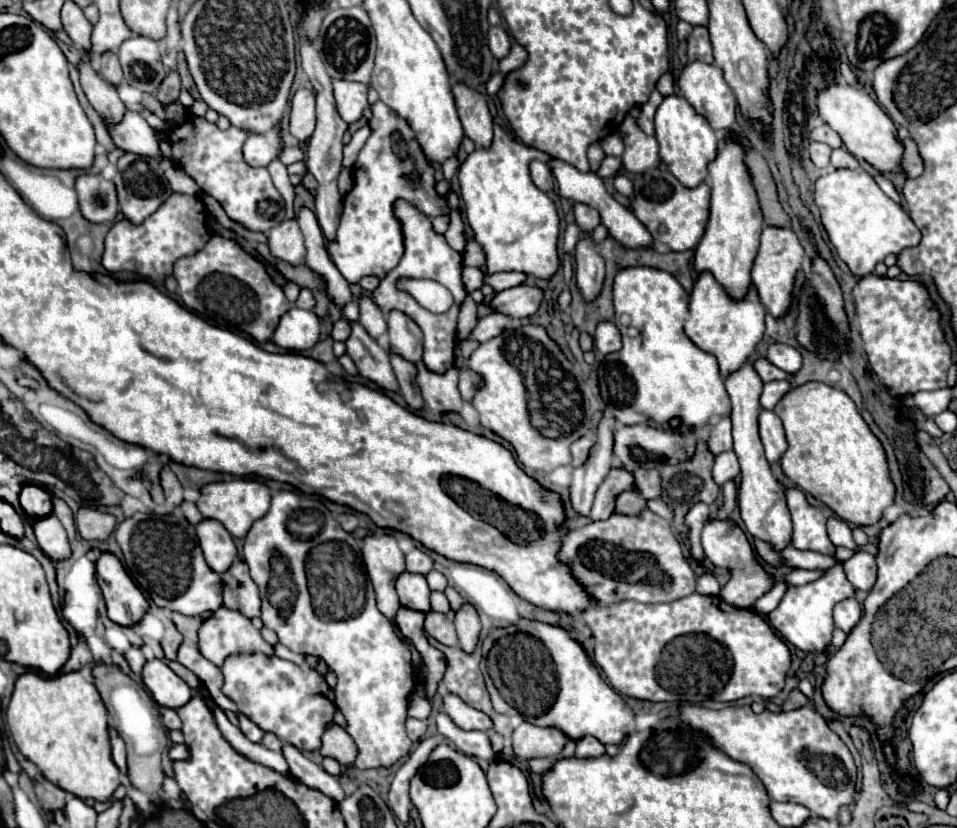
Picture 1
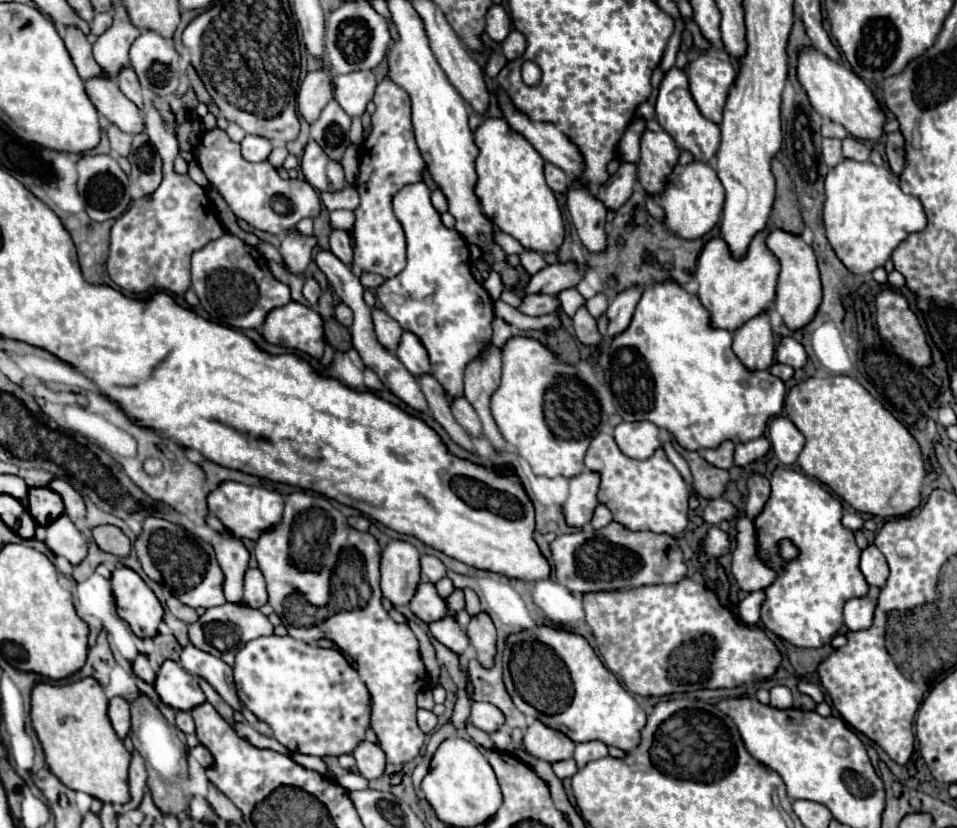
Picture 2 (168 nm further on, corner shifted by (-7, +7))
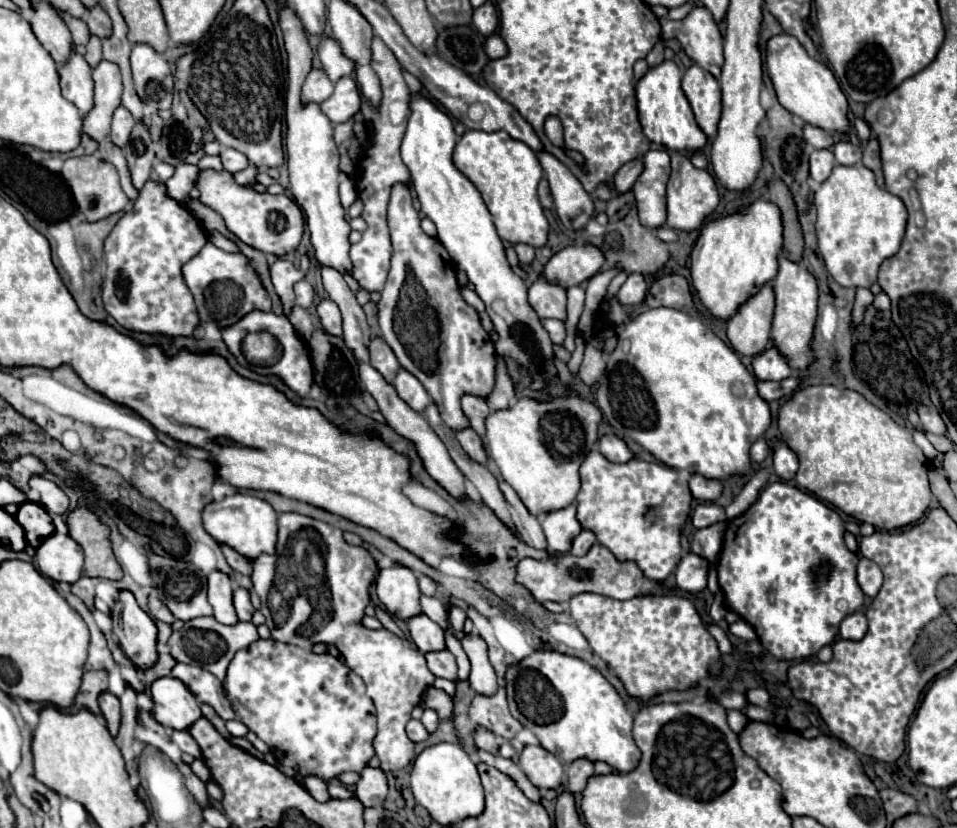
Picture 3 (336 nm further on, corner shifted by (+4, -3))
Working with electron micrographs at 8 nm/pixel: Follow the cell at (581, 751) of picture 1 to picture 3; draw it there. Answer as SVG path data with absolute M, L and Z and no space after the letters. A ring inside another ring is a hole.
M575 760L567 766L567 778L569 778L567 788L573 794L579 794L579 792L583 792L583 788L587 786L587 780L591 776L593 776L593 764L589 760Z

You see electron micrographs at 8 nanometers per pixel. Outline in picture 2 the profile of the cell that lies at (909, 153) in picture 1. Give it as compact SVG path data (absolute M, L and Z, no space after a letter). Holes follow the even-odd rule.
M892 132L886 136L886 154L888 154L888 164L894 174L900 174L906 166L906 140L902 132Z

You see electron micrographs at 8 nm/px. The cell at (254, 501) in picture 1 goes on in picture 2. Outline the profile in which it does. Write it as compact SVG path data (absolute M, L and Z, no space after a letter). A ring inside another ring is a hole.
M222 482L216 490L208 494L208 512L214 514L228 530L232 530L238 538L256 540L270 524L276 524L282 518L284 498L260 486L246 486L240 482Z

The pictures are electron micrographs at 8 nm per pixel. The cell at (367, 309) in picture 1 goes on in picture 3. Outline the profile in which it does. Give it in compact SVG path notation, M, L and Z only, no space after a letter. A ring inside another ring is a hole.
M375 338L371 340L369 352L371 352L371 366L391 384L399 372L399 362L395 354L391 354L391 348L381 338Z

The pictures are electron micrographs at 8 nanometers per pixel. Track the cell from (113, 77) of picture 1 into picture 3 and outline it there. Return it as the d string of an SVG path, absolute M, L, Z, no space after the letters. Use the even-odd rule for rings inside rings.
M123 106L119 110L115 110L115 118L113 118L113 124L111 124L111 142L115 146L123 148L127 144L127 140L129 140L133 124L135 124L133 116Z

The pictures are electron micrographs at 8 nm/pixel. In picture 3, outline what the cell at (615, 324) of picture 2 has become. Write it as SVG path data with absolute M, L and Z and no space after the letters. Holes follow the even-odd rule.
M629 274L627 282L621 286L617 298L621 300L621 304L639 304L643 302L647 292L647 282L643 278L643 274Z

